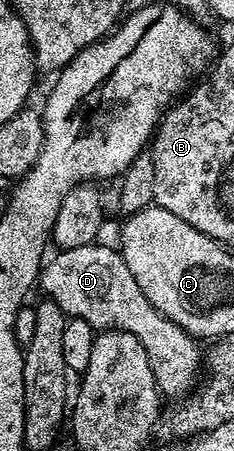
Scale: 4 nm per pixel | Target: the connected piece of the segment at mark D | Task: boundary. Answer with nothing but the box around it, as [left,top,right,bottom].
[39,242,203,396]

